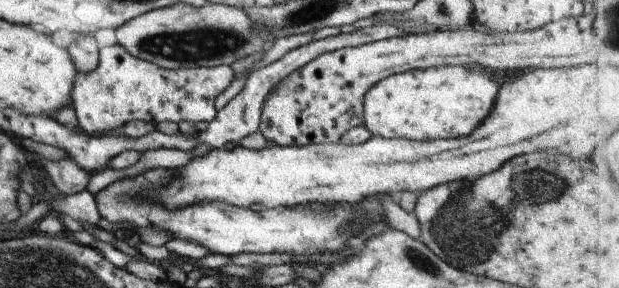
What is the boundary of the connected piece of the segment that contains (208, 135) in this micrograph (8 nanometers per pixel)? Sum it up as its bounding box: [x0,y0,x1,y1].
[132,24,420,150]

